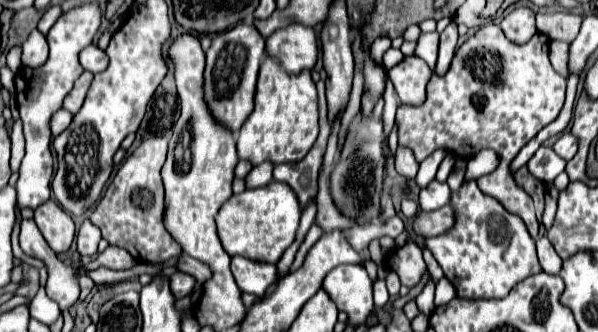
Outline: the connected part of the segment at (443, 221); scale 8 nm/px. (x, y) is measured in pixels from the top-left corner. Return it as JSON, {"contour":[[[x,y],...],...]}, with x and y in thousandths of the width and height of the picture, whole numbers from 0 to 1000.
{"contour":[[[744,617],[731,636],[701,636],[691,660],[691,702],[697,714],[727,714],[737,708],[741,696],[754,690],[758,672],[758,636],[754,617]]]}

